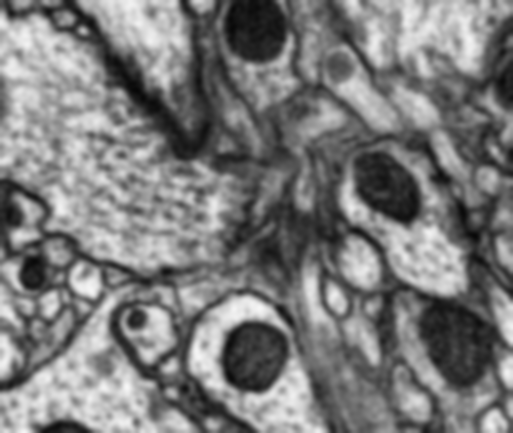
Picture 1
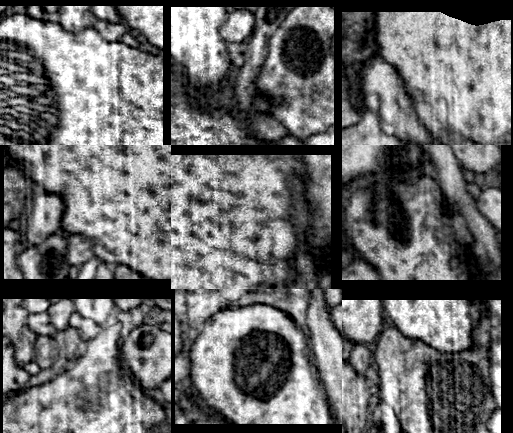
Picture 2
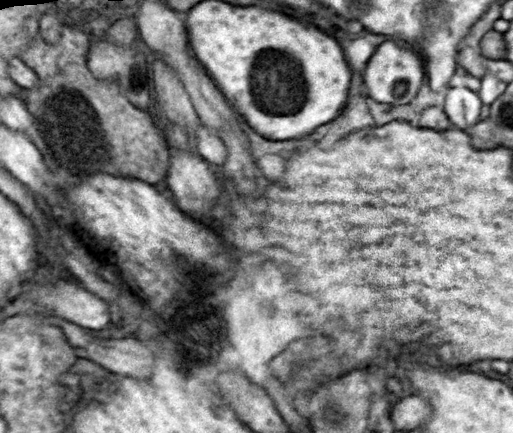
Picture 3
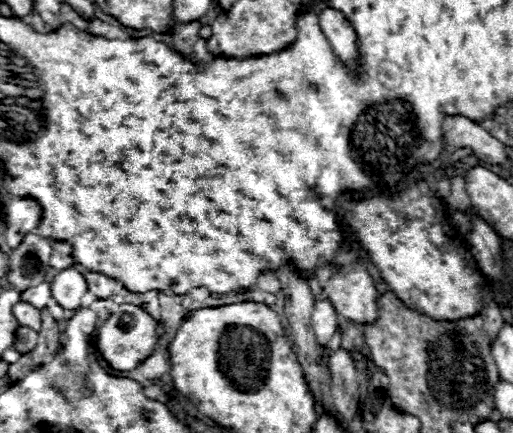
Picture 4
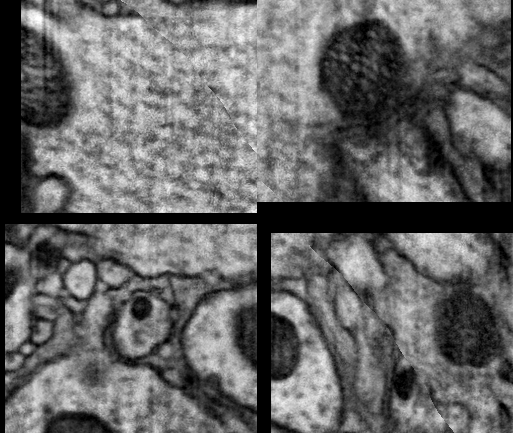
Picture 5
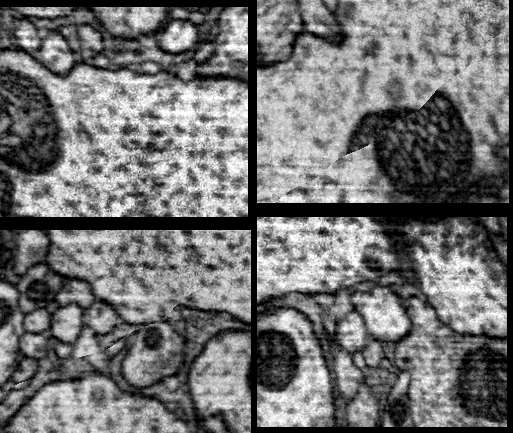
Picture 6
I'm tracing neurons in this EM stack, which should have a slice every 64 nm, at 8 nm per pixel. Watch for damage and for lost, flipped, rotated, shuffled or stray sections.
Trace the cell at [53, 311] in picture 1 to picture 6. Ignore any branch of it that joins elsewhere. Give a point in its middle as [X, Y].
[39, 320]

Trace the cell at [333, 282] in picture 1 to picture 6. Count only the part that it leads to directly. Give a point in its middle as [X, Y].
[352, 337]

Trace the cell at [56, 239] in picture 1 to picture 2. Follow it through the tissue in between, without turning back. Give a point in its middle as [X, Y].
[79, 251]

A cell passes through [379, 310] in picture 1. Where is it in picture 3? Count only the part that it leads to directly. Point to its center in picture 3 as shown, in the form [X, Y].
[175, 136]

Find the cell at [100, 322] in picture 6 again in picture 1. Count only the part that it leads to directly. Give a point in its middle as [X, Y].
[113, 275]

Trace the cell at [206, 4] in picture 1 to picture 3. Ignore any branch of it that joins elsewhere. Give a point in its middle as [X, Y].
[411, 412]

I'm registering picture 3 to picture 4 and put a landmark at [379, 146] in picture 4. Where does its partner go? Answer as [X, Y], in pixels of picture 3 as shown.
[199, 322]

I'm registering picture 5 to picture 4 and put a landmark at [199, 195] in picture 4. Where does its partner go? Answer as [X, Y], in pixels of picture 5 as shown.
[221, 165]

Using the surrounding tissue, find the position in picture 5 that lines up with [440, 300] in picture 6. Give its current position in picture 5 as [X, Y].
[416, 251]

